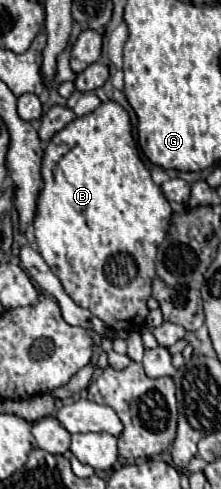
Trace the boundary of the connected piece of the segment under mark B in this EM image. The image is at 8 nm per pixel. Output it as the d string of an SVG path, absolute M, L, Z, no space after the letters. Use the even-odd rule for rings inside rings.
M106 101L98 109L94 109L92 113L88 113L84 117L76 117L72 123L68 123L62 131L58 131L50 139L50 143L48 143L42 159L44 159L42 161L44 163L42 165L42 183L44 183L44 187L42 187L40 195L38 195L36 217L34 217L34 223L32 223L34 225L34 237L36 237L38 253L48 263L48 267L52 269L52 273L60 279L64 291L70 295L70 299L76 305L92 311L110 329L122 329L122 331L128 331L128 333L130 331L140 331L144 327L144 321L146 321L146 315L148 315L146 301L152 295L152 279L156 277L155 260L158 247L165 239L168 227L170 227L170 221L172 221L172 207L164 199L160 187L150 179L150 171L146 169L146 165L142 163L142 159L138 155L138 149L136 149L136 143L134 143L134 137L132 137L132 125L130 125L128 111L122 105L114 103L114 101Z

